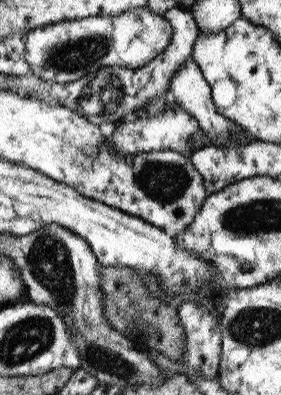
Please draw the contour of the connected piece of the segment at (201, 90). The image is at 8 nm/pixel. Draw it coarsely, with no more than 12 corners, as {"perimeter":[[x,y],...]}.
{"perimeter":[[192,56],[174,73],[170,95],[197,120],[210,144],[247,144],[222,116]]}

